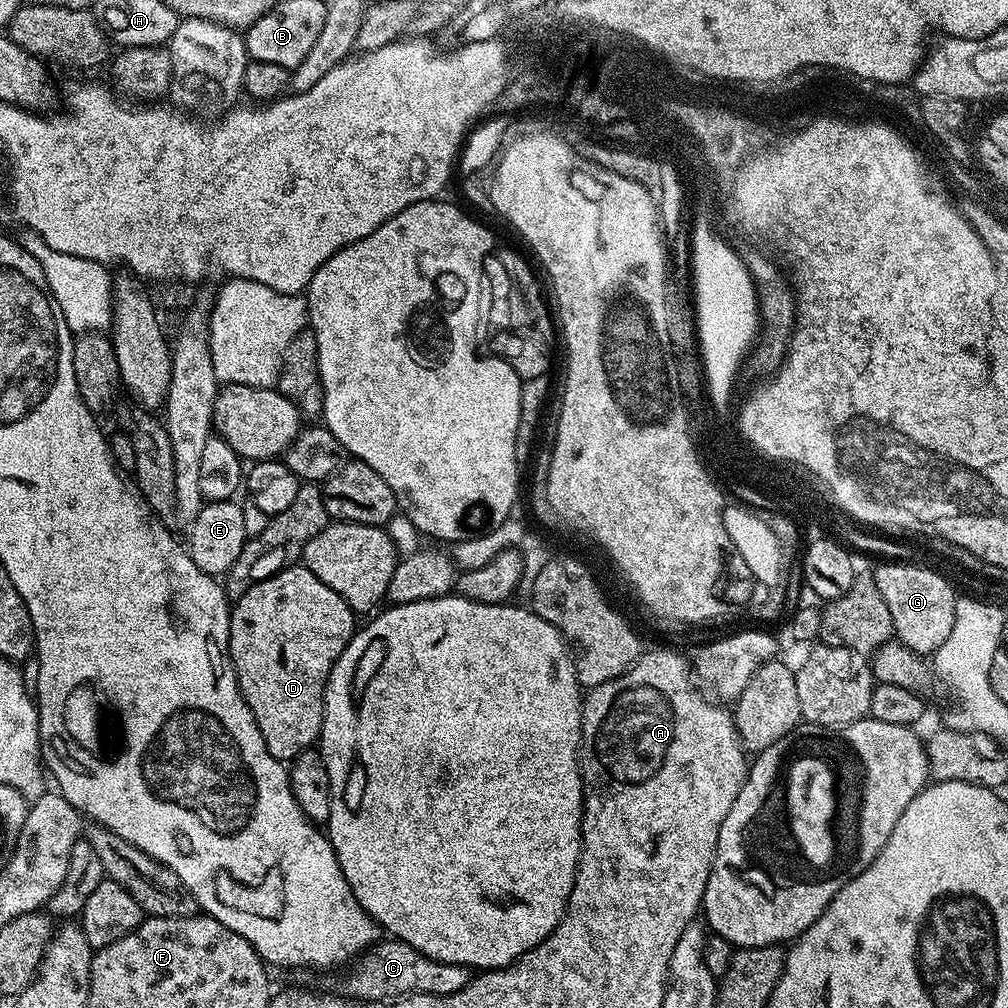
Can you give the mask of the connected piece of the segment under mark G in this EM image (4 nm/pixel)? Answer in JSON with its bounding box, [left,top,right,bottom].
[874,562,958,654]

